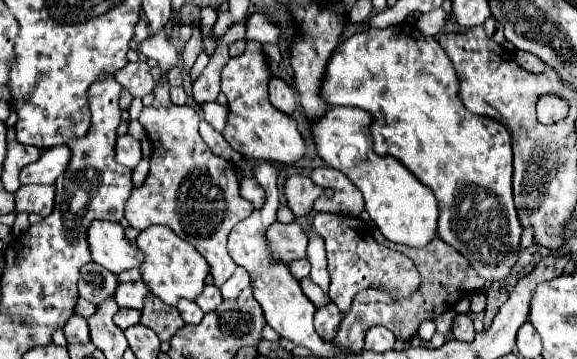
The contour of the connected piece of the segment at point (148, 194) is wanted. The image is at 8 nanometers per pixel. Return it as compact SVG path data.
M165 31L151 35L141 43L141 53L159 63L163 71L163 79L155 87L155 101L149 107L143 107L139 121L145 127L151 145L151 169L145 183L133 189L127 207L125 219L131 227L143 231L149 225L165 225L175 231L181 239L189 241L197 251L207 259L211 267L211 275L215 285L223 285L233 271L237 269L235 261L227 253L227 237L229 231L253 213L253 205L245 201L239 193L239 179L235 165L225 161L203 143L199 135L199 115L191 111L191 107L175 107L169 99L169 83L165 79L165 71L179 63L177 49Z

